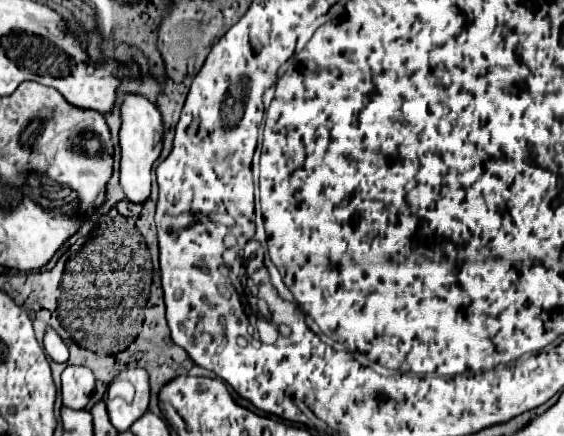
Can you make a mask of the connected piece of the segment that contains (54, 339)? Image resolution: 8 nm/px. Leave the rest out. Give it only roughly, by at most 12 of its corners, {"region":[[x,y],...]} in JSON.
{"region":[[53,328],[45,330],[43,346],[55,362],[67,362],[69,350]]}

